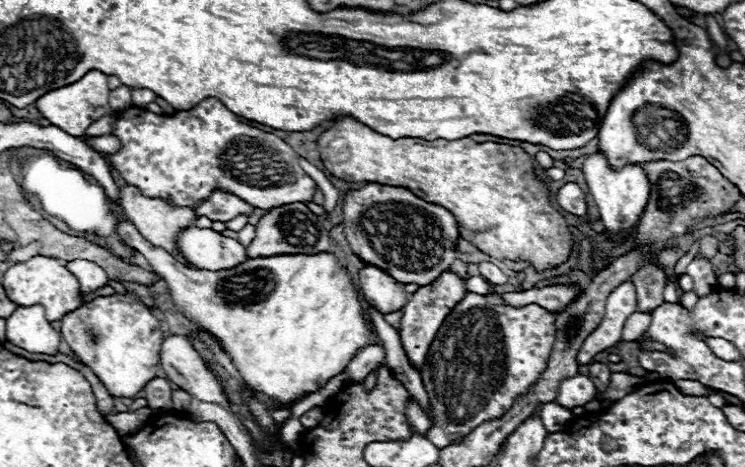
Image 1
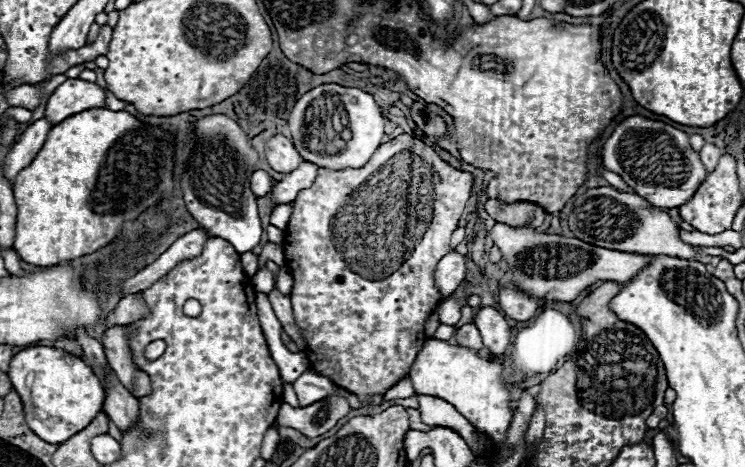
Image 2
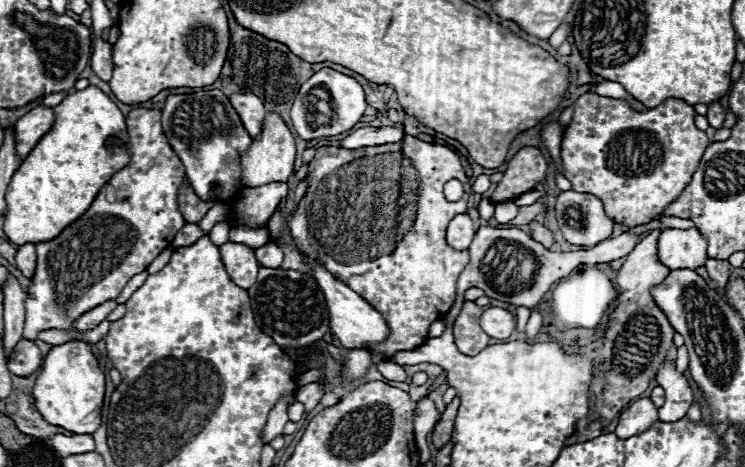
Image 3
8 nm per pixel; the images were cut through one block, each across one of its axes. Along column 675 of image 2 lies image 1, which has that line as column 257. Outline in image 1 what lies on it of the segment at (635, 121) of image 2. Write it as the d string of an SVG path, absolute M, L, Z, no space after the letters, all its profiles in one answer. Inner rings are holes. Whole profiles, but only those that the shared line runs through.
M206 98L198 106L180 110L174 116L158 116L144 108L130 106L118 112L110 134L120 140L120 150L114 154L102 152L102 156L120 174L120 178L124 178L130 186L136 186L144 196L166 200L172 206L196 208L210 198L212 192L222 190L242 198L254 208L270 210L286 202L308 202L316 192L314 180L300 170L298 156L284 140L260 128L242 124L238 116L226 110L226 106L216 98Z

